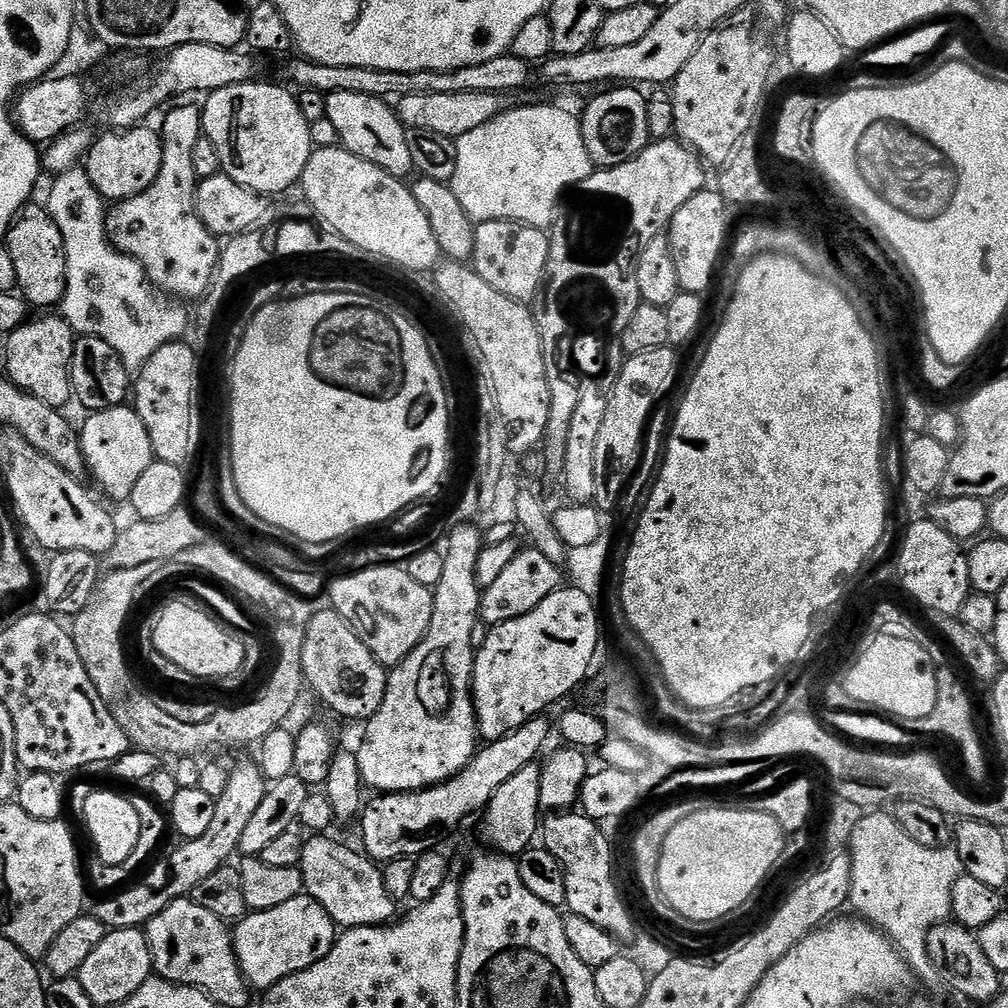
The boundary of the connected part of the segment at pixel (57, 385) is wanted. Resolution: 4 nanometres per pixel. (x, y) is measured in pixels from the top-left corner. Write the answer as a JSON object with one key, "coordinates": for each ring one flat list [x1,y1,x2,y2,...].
{"coordinates":[[44,314,41,316,44,316,41,320,29,319,19,328,7,333,5,340,8,341,4,344,5,369,3,368,3,371,8,379,14,381,23,392,34,394,34,398,42,398,42,402,46,402,46,406,63,409,64,403,73,399,72,383,70,382,70,358,74,354,77,333,73,332,72,328,65,322,63,315]]}

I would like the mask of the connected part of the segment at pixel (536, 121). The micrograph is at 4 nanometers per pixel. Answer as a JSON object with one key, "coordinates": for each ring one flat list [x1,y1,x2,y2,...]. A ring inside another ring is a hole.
{"coordinates":[[532,104,529,108,513,106,490,122,462,134,456,141,458,150,458,170,450,187,458,194,462,210,473,220,513,220,519,224,529,224,535,228,547,229,558,212,565,192,581,184,591,176,594,165,586,150,584,130,579,119,576,120,564,108,552,104]]}

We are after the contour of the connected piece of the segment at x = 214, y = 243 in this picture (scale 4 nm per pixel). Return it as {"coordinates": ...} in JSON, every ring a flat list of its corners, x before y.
{"coordinates":[[180,102,177,108,167,109,168,117,164,125,159,125,160,141,162,142,162,170,158,178,142,194,129,200,113,203,104,217,104,228,108,232,108,241,120,252,132,256,144,268,150,281,161,293,181,301,195,301,204,295,210,286,212,276,220,261,221,241,212,235,210,230,198,218,196,213,196,186,198,177,194,174,194,145,204,131,204,118,199,107]]}

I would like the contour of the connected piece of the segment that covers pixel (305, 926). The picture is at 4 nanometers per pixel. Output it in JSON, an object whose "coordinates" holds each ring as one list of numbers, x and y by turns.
{"coordinates":[[302,894,298,898,290,898,290,902,282,906,274,906,274,910,249,911,235,925,232,945,244,979,253,989,267,990,282,982,282,978,298,974,314,966,314,962,326,958,337,935,338,926,330,914,326,914,314,898]]}

